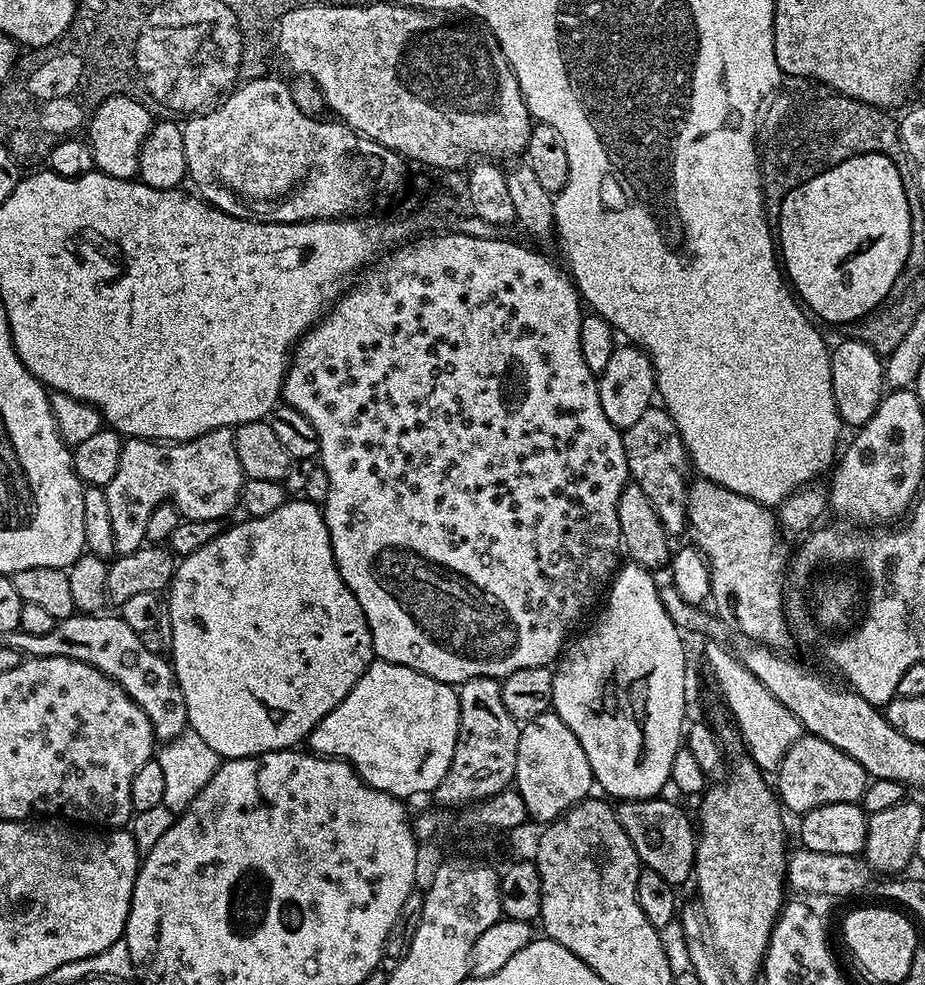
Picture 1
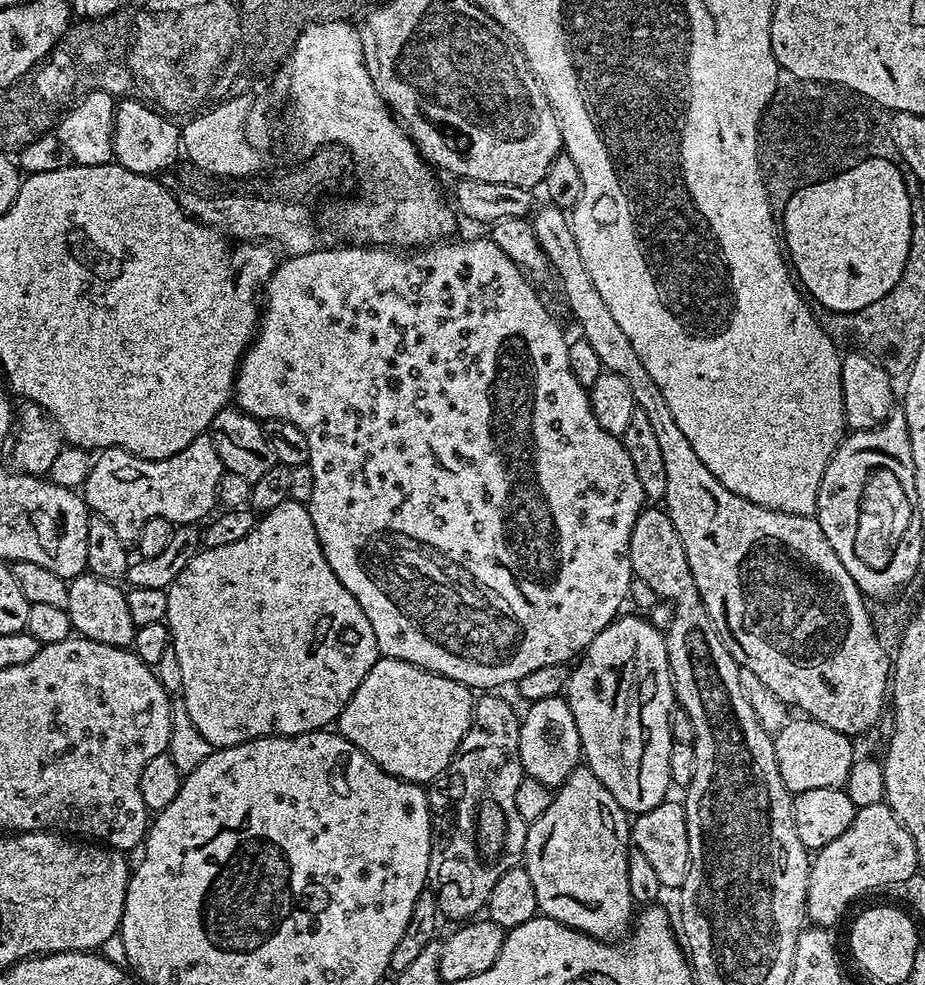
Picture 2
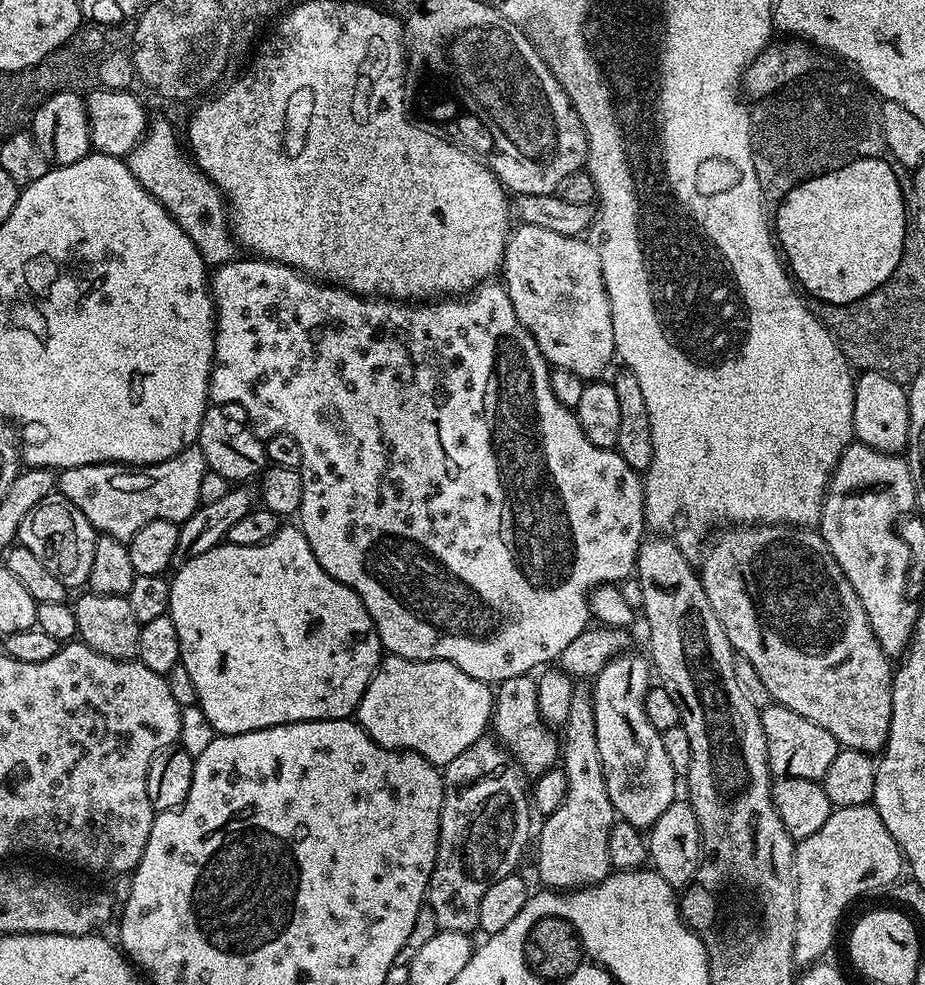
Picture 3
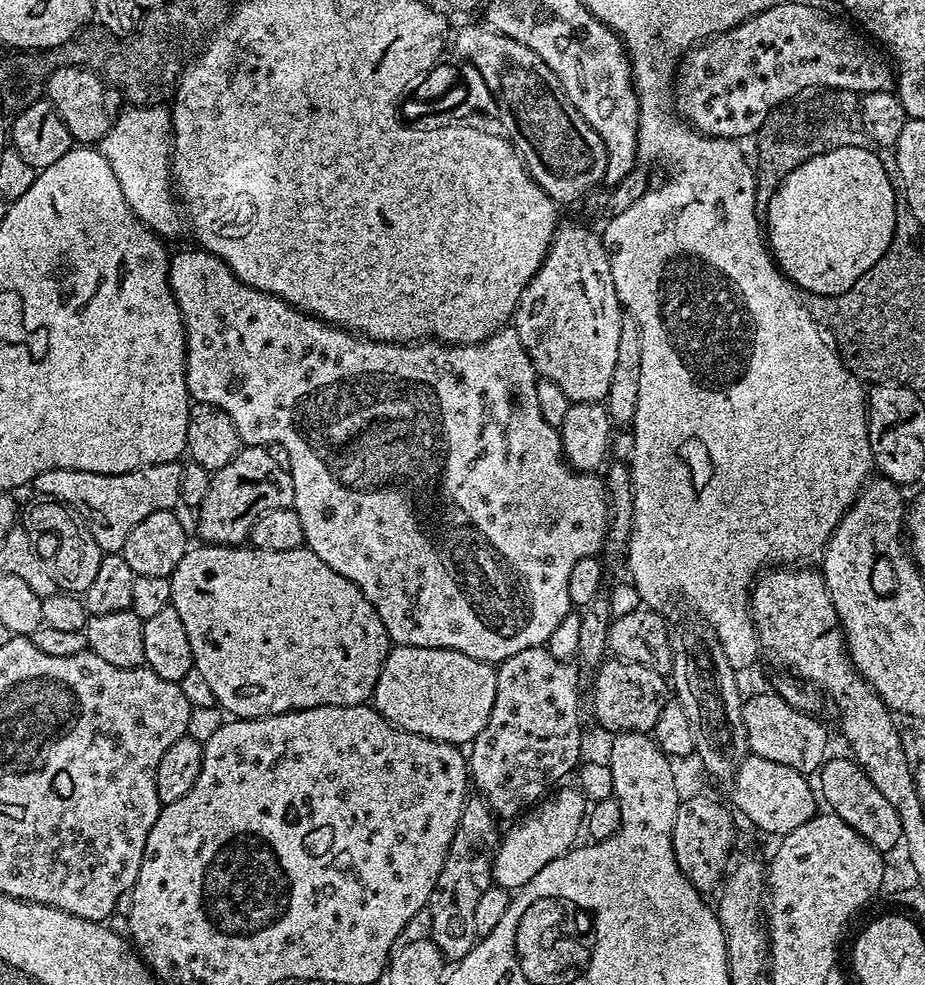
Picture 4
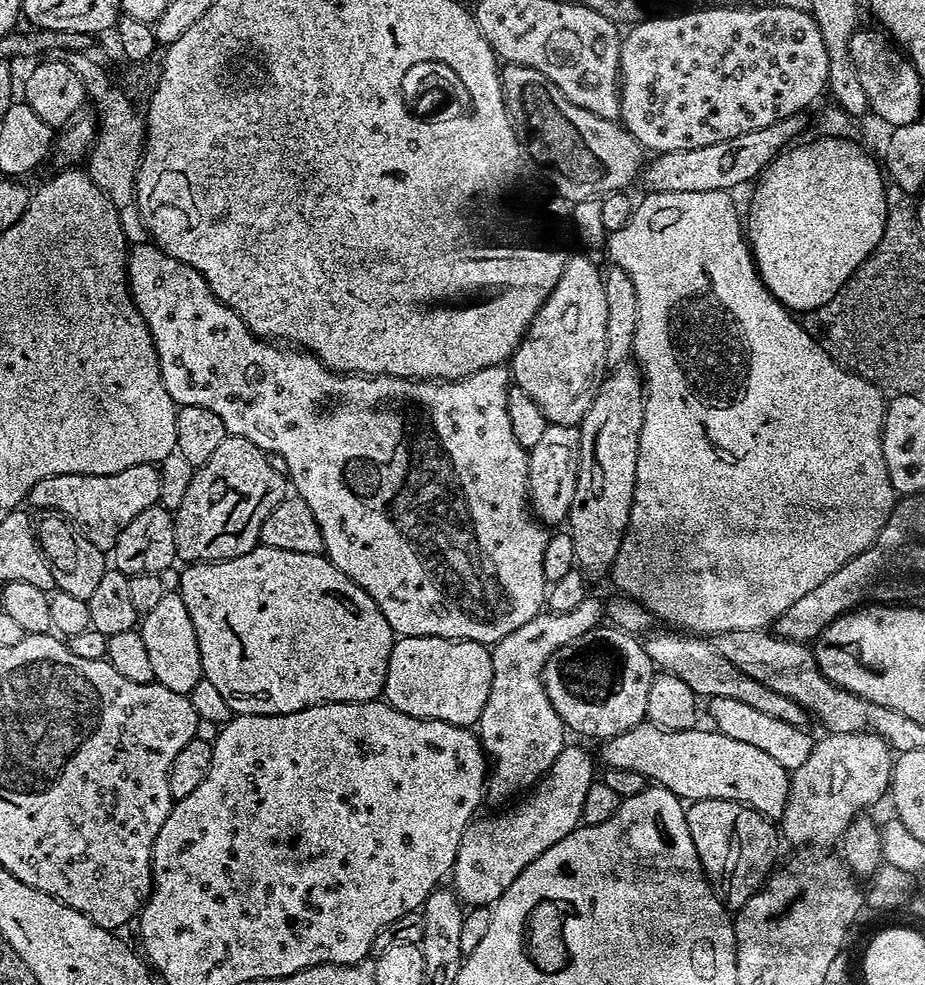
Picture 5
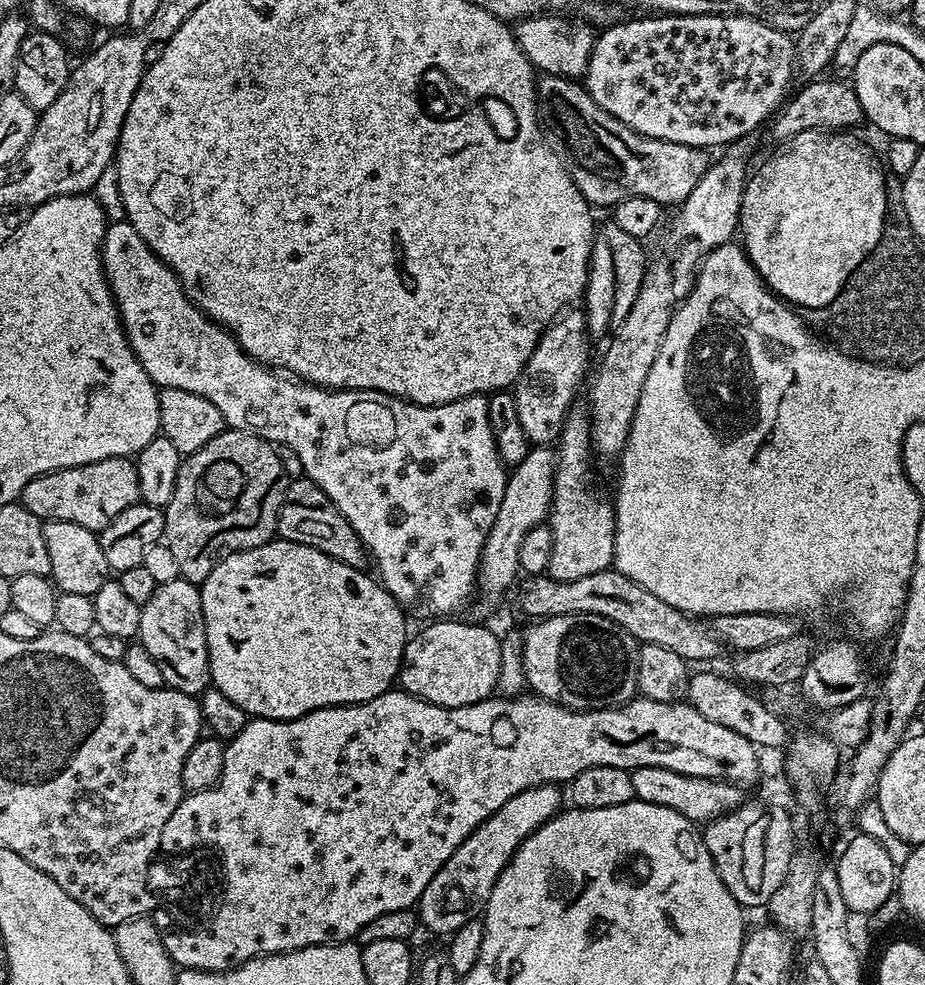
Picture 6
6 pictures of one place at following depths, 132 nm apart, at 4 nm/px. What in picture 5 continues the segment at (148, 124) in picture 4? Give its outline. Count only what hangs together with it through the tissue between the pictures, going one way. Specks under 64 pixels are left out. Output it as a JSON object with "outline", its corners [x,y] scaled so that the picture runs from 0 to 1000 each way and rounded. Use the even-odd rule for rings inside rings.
{"outline":[[[98,52],[76,53],[71,60],[76,71],[80,71],[89,79],[91,92],[96,98],[110,102],[114,106],[112,115],[106,118],[104,142],[93,159],[93,174],[96,181],[119,201],[123,213],[128,217],[128,225],[132,225],[134,240],[139,249],[159,248],[162,241],[160,231],[149,209],[147,200],[147,178],[151,172],[151,161],[156,155],[157,119],[138,103],[138,97],[117,78],[117,73],[99,58]]]}

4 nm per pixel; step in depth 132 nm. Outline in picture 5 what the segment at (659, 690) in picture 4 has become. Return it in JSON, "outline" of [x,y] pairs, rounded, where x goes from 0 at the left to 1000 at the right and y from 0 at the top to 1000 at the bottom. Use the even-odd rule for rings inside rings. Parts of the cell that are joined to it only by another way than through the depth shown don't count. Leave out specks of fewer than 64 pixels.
{"outline":[[[648,636],[594,668],[588,694],[599,721],[618,743],[645,747],[645,752],[652,753],[697,734],[706,685],[705,669],[684,643],[665,636]]]}

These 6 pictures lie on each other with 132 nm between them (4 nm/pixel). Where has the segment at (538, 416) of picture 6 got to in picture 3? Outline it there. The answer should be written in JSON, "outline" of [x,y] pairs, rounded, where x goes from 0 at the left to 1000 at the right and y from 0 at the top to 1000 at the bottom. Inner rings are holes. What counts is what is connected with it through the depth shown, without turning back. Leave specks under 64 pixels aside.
{"outline":[[[559,226],[549,237],[543,269],[543,287],[549,294],[551,307],[556,307],[556,319],[560,319],[560,327],[564,327],[577,347],[582,347],[582,355],[586,355],[588,364],[597,374],[616,376],[634,388],[652,383],[649,381],[656,376],[657,369],[666,361],[664,327],[659,303],[653,293],[646,258],[635,243],[601,238],[585,229]]]}

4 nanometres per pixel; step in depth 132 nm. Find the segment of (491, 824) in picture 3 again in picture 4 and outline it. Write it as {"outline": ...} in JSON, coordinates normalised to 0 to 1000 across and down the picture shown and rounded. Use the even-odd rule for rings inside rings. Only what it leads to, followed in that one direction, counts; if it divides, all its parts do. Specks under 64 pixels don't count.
{"outline":[[[522,810],[507,811],[499,822],[499,830],[491,843],[491,851],[484,860],[478,883],[469,895],[461,921],[465,924],[467,949],[481,976],[492,977],[504,973],[517,953],[512,944],[512,923],[517,912],[533,901],[532,872],[542,846],[536,845],[538,829]]]}

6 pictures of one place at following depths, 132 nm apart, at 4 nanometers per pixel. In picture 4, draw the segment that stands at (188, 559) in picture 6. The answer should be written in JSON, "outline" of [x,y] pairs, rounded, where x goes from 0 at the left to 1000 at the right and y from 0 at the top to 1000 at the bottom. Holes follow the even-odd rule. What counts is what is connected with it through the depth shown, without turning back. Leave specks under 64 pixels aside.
{"outline":[[[264,453],[244,473],[229,480],[227,497],[218,506],[216,523],[217,549],[229,554],[259,554],[268,548],[279,524],[288,518],[314,516],[318,513],[318,489],[310,475],[292,465],[289,454]]]}

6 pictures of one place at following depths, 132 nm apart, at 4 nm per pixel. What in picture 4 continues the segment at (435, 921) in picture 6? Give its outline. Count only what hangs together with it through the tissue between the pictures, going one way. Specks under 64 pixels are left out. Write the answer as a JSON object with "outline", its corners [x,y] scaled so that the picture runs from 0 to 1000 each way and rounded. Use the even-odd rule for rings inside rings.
{"outline":[[[626,799],[600,801],[598,812],[588,810],[570,826],[563,827],[555,841],[542,848],[536,859],[536,870],[532,872],[532,891],[539,901],[561,904],[599,871],[611,869],[629,849],[634,837],[634,811]]]}

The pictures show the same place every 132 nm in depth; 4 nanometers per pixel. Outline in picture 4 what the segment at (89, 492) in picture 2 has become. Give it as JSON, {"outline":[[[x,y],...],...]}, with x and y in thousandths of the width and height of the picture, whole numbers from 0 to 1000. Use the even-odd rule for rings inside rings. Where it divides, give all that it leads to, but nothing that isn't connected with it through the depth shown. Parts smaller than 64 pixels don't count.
{"outline":[[[161,471],[136,481],[102,481],[75,475],[59,475],[41,481],[32,492],[40,505],[51,506],[69,513],[97,538],[102,550],[106,550],[109,561],[130,562],[141,546],[141,538],[154,530],[154,526],[171,518],[186,518],[195,512],[196,472]]]}

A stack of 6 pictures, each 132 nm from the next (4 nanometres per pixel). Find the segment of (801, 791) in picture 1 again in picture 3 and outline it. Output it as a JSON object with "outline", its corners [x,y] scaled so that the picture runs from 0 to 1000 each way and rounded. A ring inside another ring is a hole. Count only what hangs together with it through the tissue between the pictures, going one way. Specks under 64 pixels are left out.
{"outline":[[[835,713],[822,723],[824,745],[828,745],[828,765],[830,782],[836,789],[862,788],[883,794],[890,793],[891,787],[907,765],[909,756],[904,754],[897,741],[889,741],[876,729],[867,729],[867,725],[858,725],[850,717]]]}

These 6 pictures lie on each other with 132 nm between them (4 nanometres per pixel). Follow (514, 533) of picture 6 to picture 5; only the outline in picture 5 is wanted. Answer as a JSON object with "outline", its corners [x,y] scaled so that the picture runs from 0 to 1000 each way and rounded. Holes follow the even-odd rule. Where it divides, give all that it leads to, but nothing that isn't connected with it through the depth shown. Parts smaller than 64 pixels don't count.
{"outline":[[[594,430],[590,441],[586,441],[586,445],[573,457],[571,465],[573,508],[578,519],[594,533],[601,532],[604,528],[605,531],[613,529],[614,519],[621,510],[621,497],[625,493],[628,461],[627,436],[621,430],[614,432]]]}

